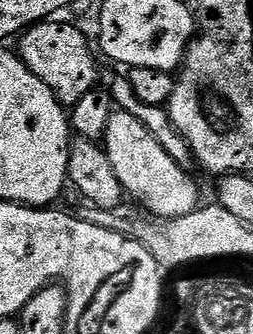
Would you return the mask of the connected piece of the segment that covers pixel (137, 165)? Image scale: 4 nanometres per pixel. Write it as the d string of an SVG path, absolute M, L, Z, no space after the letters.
M118 110L110 115L104 139L104 149L112 164L112 172L116 172L116 180L120 180L123 191L130 194L147 210L147 215L158 220L169 220L188 216L198 209L198 186L190 179L191 175L160 144L156 144L156 136L136 120L136 116L128 116L128 112Z

